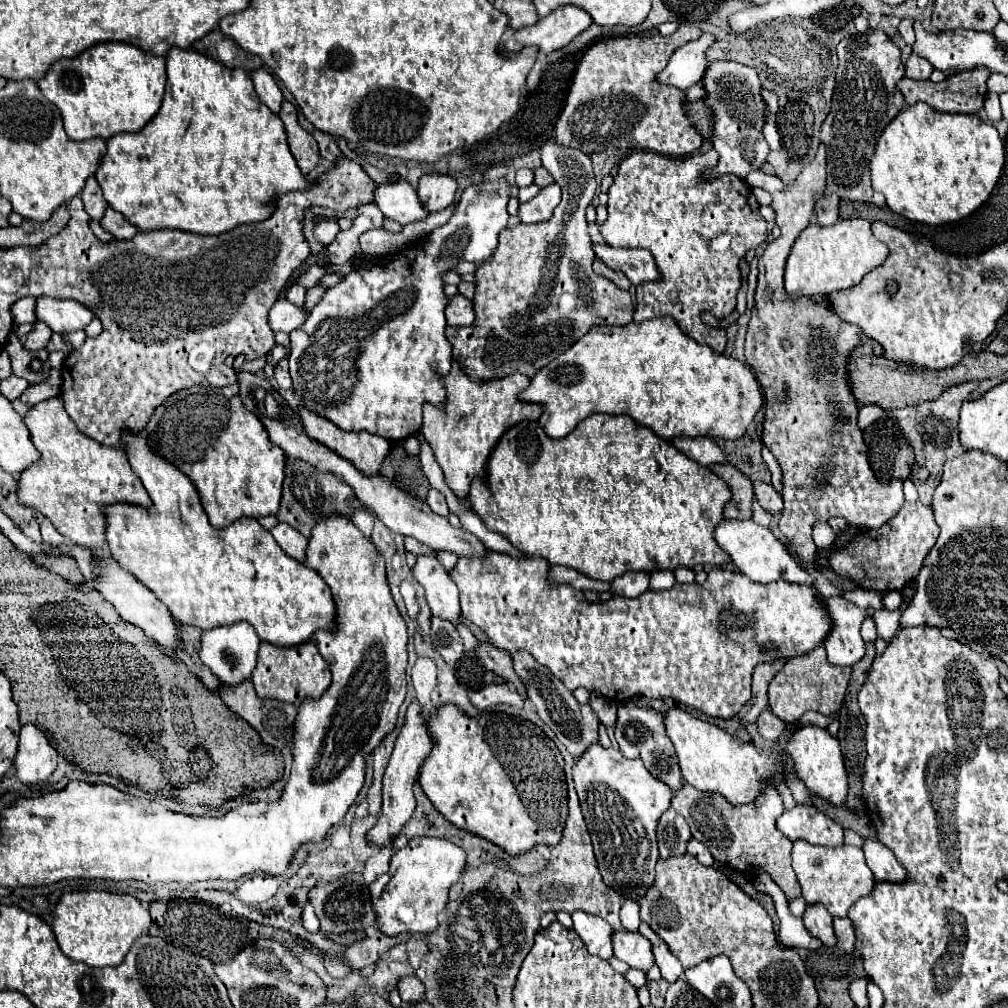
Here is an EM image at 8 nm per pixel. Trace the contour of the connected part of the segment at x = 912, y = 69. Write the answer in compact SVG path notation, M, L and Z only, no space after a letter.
M910 54L906 62L906 76L916 78L916 80L928 80L932 74L932 64L926 58L920 58L918 54Z

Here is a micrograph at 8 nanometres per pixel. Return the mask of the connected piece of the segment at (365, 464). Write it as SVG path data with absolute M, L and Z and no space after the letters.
M304 406L298 408L298 414L310 438L334 450L342 458L350 460L356 468L360 468L368 476L380 472L382 460L390 452L388 440L376 438L374 434L368 434L366 430L362 432L340 430L334 422L328 422L328 418L320 418L318 414L304 410Z

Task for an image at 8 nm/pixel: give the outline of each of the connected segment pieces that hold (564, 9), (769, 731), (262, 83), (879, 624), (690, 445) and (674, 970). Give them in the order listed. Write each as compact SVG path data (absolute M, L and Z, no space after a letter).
M560 6L534 26L526 26L510 32L504 38L506 52L518 52L524 46L538 46L540 52L550 54L570 44L580 32L592 24L590 14L578 6Z
M764 710L764 712L758 716L758 732L760 732L766 740L778 740L778 736L780 736L786 728L796 728L796 726L778 720L770 710Z
M264 68L254 70L250 76L252 76L252 82L254 82L254 88L256 88L258 98L260 98L272 112L278 112L284 96L282 96L282 92L280 92L280 88L278 88L278 84L276 84L276 78L274 78L268 70L264 70Z
M904 598L900 608L898 610L888 610L886 606L880 606L878 610L874 612L874 622L876 622L876 630L878 630L878 636L882 636L884 640L892 640L894 634L898 632L900 628L900 612L904 612L908 608L908 602L910 598Z
M696 436L696 438L674 438L672 444L684 452L688 458L696 460L700 466L708 466L714 462L726 462L724 452L712 438Z
M646 922L640 924L638 932L640 932L642 936L646 936L646 938L652 942L652 952L654 952L656 964L658 964L658 968L660 968L660 972L662 972L662 978L666 978L668 982L676 982L676 980L682 976L684 968L680 966L678 958L668 950L666 942L664 942Z

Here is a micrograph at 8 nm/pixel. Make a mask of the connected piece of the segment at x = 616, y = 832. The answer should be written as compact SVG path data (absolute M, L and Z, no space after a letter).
M592 744L582 758L576 758L572 768L572 778L576 784L576 792L580 798L582 814L588 824L588 832L592 838L594 854L598 860L598 870L602 880L612 886L622 896L638 900L646 894L646 890L654 882L654 866L658 862L658 846L656 846L656 822L660 814L670 808L672 790L664 786L660 780L652 778L640 760L628 760L616 748L604 748L602 744Z

